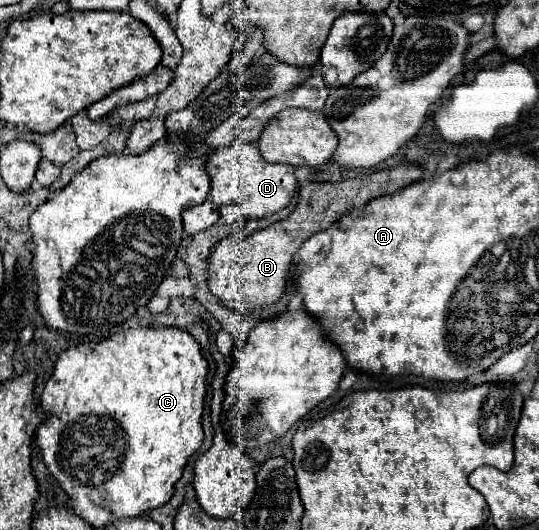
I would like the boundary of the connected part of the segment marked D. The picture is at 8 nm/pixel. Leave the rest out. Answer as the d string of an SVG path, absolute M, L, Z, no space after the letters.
M233 141L227 147L215 149L207 161L207 173L211 177L213 203L219 207L237 203L241 213L249 219L259 219L281 211L291 203L297 189L293 167L267 163L255 145L243 141Z

